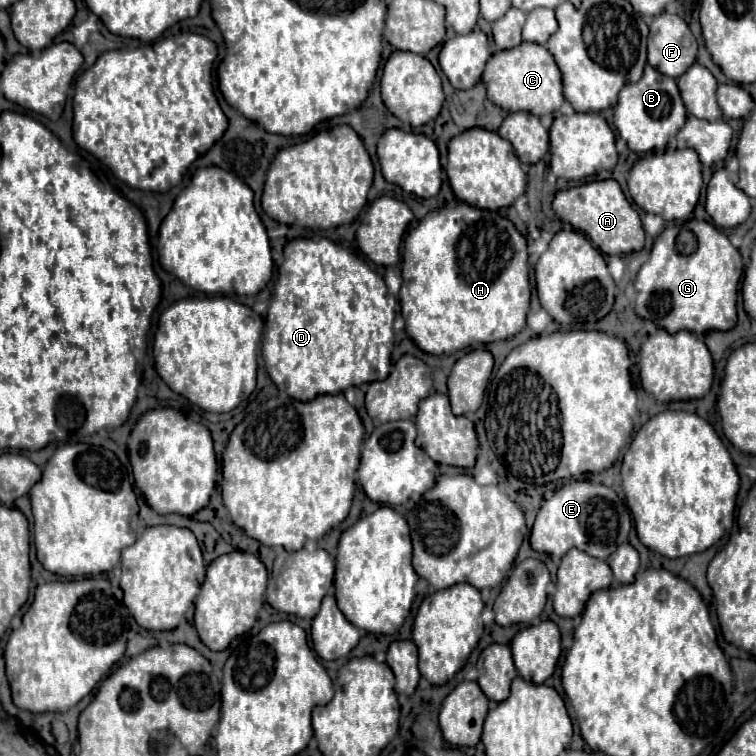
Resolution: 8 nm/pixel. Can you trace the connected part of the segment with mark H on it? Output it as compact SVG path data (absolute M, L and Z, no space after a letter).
M459 201L455 207L431 211L413 231L409 231L403 245L403 287L398 300L405 331L423 353L451 355L471 345L511 339L525 327L529 297L527 241L515 225L497 211L475 209Z

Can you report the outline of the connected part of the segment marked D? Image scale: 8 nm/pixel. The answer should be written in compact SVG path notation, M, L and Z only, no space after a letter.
M322 237L289 241L287 259L279 267L279 279L273 289L261 337L261 355L271 381L281 391L285 391L287 385L287 395L299 401L343 393L347 387L367 381L383 381L391 369L395 305L397 299L389 293L383 277L355 253Z

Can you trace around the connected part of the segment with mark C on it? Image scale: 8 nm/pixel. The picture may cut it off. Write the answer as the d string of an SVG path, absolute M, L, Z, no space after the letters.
M521 43L519 47L497 51L487 61L483 71L483 83L487 87L487 99L505 111L527 111L537 117L555 113L565 97L561 89L561 71L553 55L537 43Z

